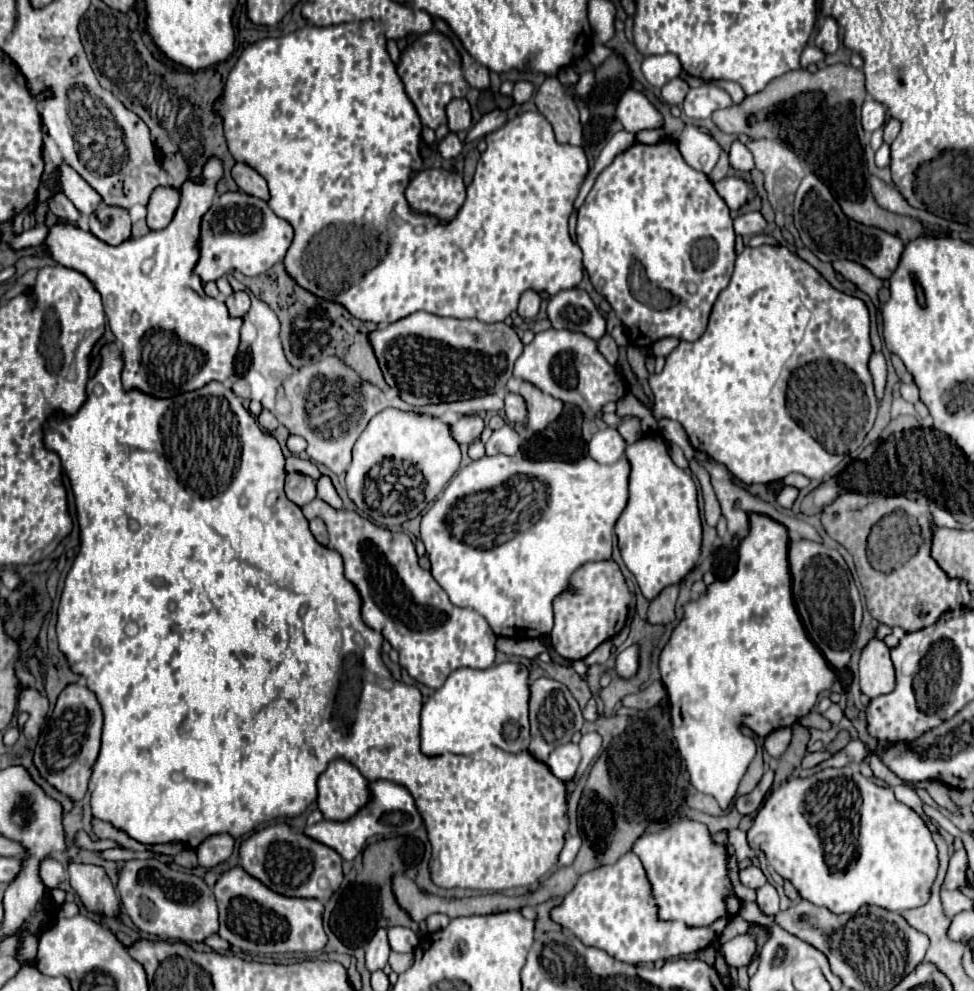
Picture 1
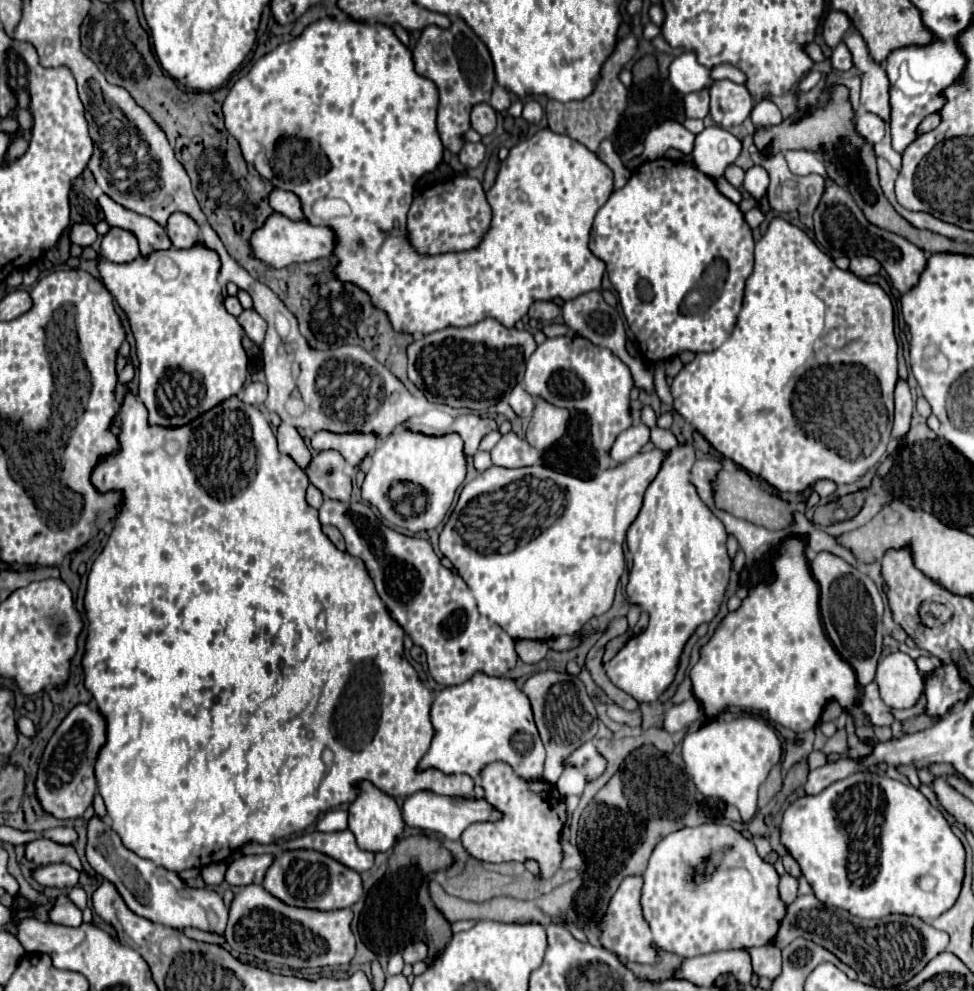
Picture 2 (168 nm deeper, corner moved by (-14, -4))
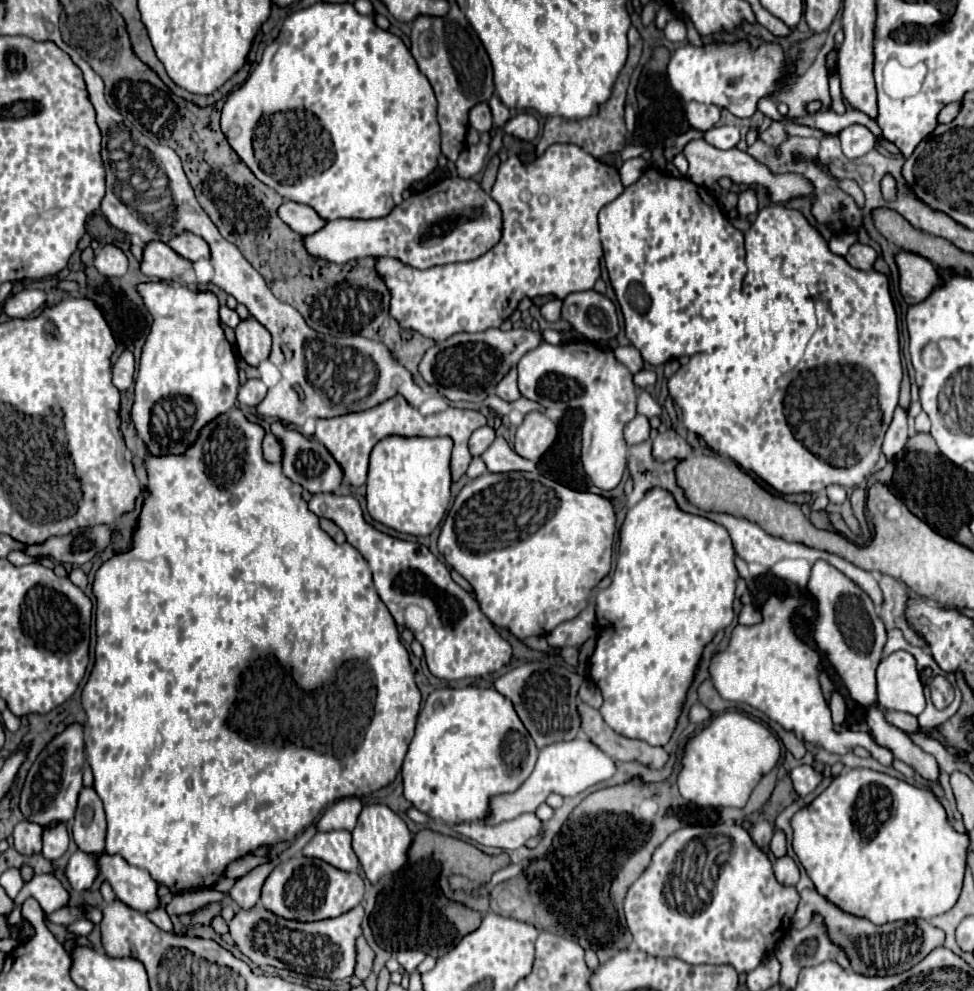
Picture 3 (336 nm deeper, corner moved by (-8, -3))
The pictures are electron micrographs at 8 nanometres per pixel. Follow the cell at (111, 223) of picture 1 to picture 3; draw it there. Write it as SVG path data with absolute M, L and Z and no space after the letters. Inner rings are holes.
M104 245L94 259L94 267L104 277L120 277L128 269L128 259L118 247Z

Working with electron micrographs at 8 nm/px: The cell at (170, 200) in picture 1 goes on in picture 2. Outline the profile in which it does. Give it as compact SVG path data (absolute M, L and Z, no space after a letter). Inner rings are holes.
M174 212L168 218L166 232L174 248L190 248L202 240L200 226L190 216L184 216L184 212Z

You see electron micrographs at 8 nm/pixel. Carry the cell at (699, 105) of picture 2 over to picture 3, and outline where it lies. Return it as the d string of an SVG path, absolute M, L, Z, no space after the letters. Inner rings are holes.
M692 101L686 105L686 117L694 129L708 131L718 123L720 109L716 105L704 105L704 103Z

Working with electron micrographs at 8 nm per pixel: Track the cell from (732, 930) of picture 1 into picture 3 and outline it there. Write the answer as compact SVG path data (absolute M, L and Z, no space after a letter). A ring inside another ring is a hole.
M804 889L800 893L800 897L802 897L802 901L798 905L796 915L792 917L792 927L804 929L812 921L812 915L820 913L826 921L830 939L846 951L846 955L852 963L852 969L862 975L896 975L896 973L908 971L910 967L920 963L932 949L936 949L944 943L944 931L930 925L924 919L874 925L868 919L844 913L842 909L838 909L834 903L830 903L828 899L824 899L822 895L818 895L812 889Z

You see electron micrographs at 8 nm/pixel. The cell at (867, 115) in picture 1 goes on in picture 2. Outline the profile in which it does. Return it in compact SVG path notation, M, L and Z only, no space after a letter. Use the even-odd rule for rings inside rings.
M860 112L858 118L856 118L856 128L858 132L872 144L880 142L884 138L884 132L886 132L886 124L884 120L878 116L878 114L872 114L872 112Z

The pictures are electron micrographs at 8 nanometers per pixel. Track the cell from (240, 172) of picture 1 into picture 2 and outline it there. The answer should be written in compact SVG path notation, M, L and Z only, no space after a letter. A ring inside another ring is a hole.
M274 188L268 196L272 208L292 220L302 220L302 208L300 208L300 200L296 194L290 194L290 192L284 192L280 188Z

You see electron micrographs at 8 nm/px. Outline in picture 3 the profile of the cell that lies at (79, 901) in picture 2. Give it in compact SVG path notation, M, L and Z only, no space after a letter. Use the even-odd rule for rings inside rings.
M53 873L36 875L32 881L28 881L20 889L20 893L14 901L16 901L16 905L22 905L28 897L36 897L36 901L44 907L46 913L52 913L52 911L68 905L68 891L64 889L64 885L54 877Z

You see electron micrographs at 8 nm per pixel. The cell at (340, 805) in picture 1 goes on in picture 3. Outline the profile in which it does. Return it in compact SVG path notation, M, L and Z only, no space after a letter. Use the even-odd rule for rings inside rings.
M366 805L352 831L352 847L360 861L362 871L370 883L378 883L384 875L400 871L408 861L408 849L412 845L412 833L404 819L386 805Z

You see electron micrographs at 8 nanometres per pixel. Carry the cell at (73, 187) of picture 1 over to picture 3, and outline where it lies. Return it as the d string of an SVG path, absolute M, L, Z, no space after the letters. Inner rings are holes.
M154 241L144 247L142 273L148 277L160 277L188 287L198 283L192 263L182 259L176 251L172 251L166 243L160 241Z

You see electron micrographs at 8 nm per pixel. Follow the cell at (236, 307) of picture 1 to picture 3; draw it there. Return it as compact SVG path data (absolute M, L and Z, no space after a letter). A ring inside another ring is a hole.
M250 317L236 327L236 349L248 365L258 367L258 363L266 361L270 355L272 335L254 317Z

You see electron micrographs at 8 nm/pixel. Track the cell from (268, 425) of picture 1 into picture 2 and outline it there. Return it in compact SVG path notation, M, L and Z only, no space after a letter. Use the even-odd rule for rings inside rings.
M282 422L278 426L278 430L276 430L276 436L278 436L278 448L280 448L280 452L288 454L302 470L306 470L308 464L310 464L310 460L312 460L312 454L306 448L306 444L304 444L302 436L298 434L298 430L294 426Z

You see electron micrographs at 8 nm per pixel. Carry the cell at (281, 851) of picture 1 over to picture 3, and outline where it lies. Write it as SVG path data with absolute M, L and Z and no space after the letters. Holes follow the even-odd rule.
M292 857L274 867L262 887L262 905L282 919L294 919L302 923L322 921L338 917L354 909L364 895L364 881L358 871L348 873L328 865L322 859Z

